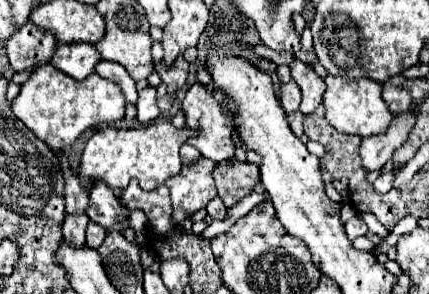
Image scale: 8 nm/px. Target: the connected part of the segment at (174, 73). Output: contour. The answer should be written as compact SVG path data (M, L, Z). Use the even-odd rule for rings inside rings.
M179 56L171 66L163 64L163 62L155 62L155 72L161 76L161 80L167 84L167 90L171 94L175 94L187 80L187 70L189 70L189 62L185 62L183 56Z

